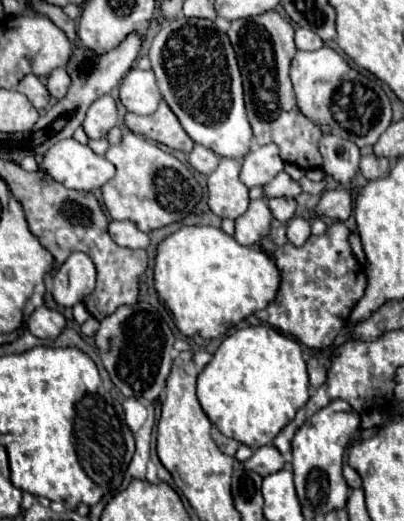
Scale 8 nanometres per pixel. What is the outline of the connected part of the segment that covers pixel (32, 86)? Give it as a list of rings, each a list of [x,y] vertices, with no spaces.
[[[25,75],[19,85],[17,85],[17,91],[23,93],[35,109],[43,109],[47,103],[49,103],[49,91],[47,87],[43,85],[43,81],[35,75]]]

